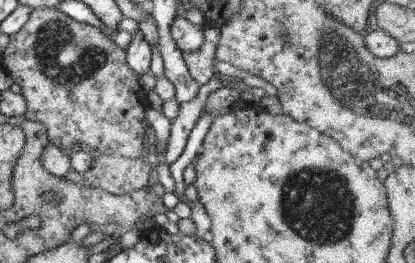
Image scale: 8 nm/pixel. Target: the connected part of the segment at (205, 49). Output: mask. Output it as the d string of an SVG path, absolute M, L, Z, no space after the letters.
M203 28L203 44L194 52L181 52L188 73L198 86L204 85L213 77L212 65L220 37L220 28Z

